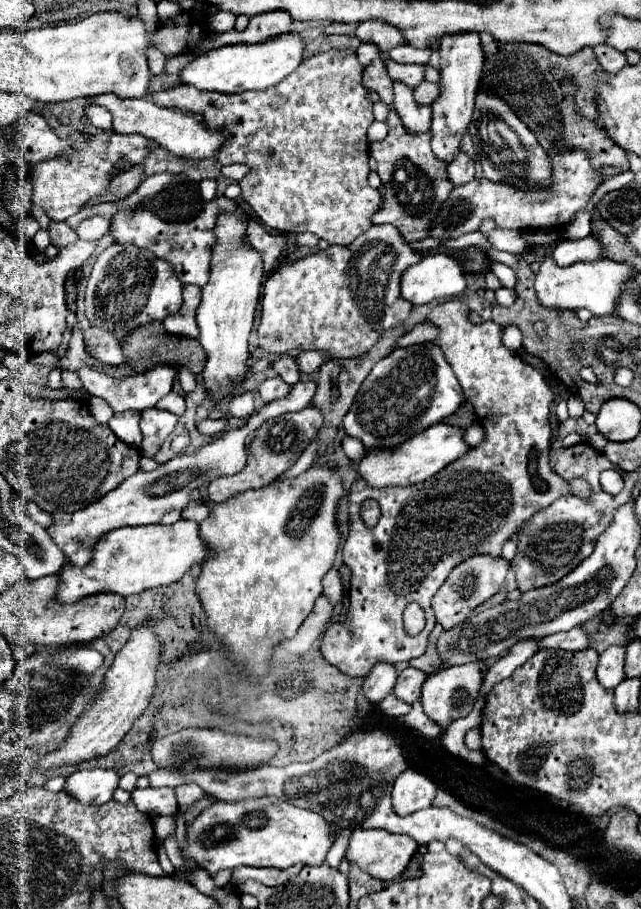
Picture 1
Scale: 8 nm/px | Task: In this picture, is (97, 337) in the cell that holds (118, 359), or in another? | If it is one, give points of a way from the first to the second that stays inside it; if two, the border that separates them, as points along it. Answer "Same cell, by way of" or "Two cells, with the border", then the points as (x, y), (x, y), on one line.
Same cell, by way of (107, 339)

